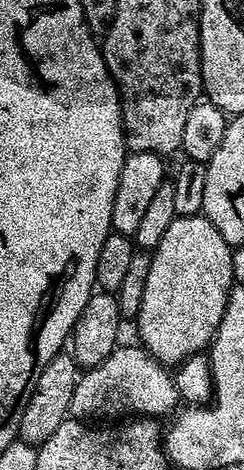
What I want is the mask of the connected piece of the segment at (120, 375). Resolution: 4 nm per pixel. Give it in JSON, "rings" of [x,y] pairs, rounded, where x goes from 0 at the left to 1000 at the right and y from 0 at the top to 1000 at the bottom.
{"rings":[[[480,734],[475,745],[451,749],[451,757],[434,757],[434,766],[418,766],[398,779],[357,781],[332,794],[303,826],[291,887],[410,894],[422,891],[410,889],[422,881],[660,885],[656,881],[693,879],[689,883],[701,883],[742,862],[746,849],[721,823],[717,802],[586,736],[508,734]]]}

